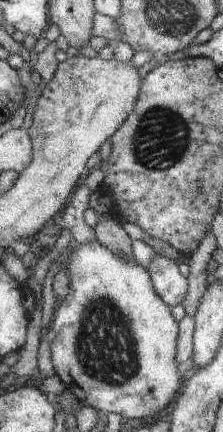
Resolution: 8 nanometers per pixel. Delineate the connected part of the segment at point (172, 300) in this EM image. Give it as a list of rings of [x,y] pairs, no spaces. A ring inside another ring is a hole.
[[[155,254],[146,270],[153,289],[161,300],[170,308],[181,305],[187,294],[188,280],[181,274],[176,262]]]

